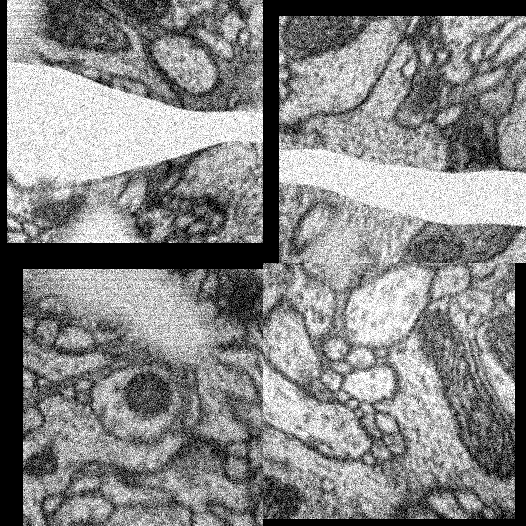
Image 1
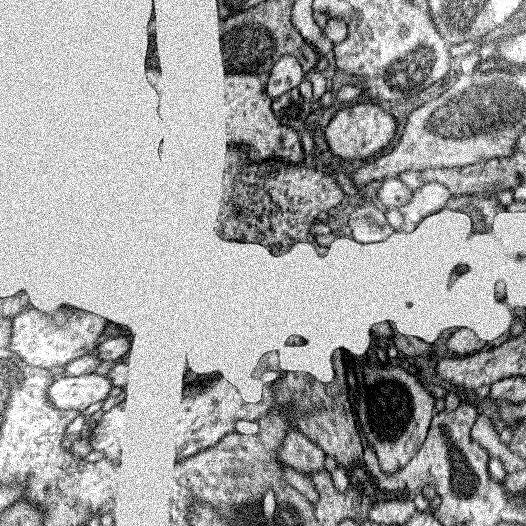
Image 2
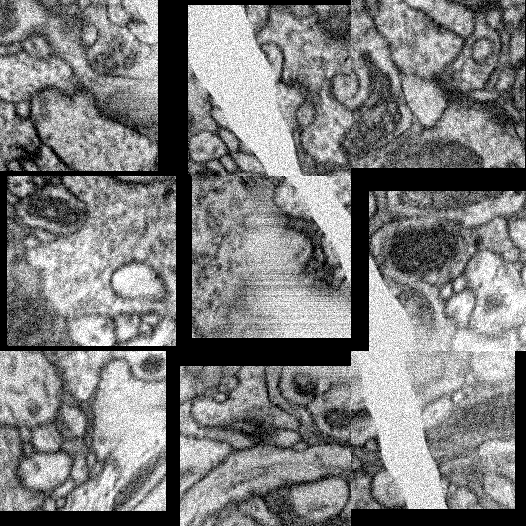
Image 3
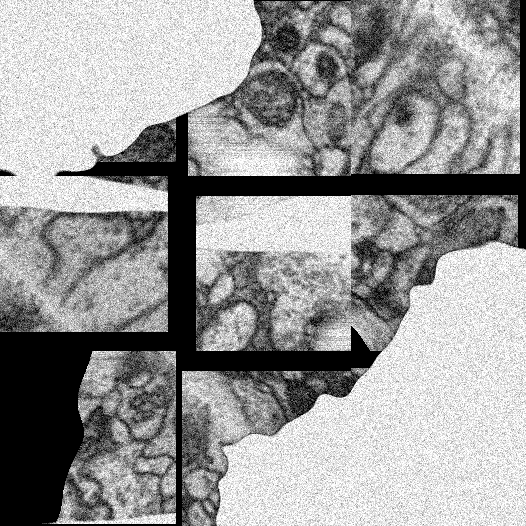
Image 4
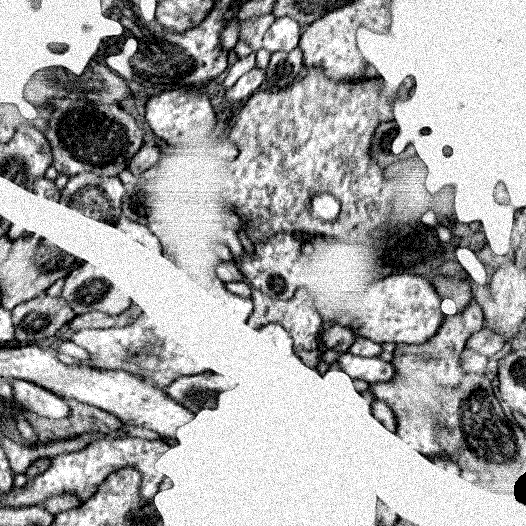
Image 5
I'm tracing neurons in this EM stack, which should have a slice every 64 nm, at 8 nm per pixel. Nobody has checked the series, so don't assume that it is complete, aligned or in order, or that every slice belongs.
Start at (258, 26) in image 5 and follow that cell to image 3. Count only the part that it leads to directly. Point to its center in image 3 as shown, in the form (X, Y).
(230, 141)

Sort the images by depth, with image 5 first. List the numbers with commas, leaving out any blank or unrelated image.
5, 3, 4, 1, 2

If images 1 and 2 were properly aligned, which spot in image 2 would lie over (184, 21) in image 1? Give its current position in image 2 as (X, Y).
(365, 89)

